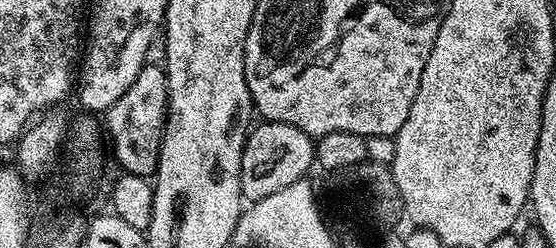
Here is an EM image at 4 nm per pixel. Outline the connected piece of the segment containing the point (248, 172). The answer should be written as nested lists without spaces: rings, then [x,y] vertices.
[[[263,121],[248,132],[241,155],[241,191],[244,202],[260,201],[304,180],[315,165],[315,141],[289,123]]]

